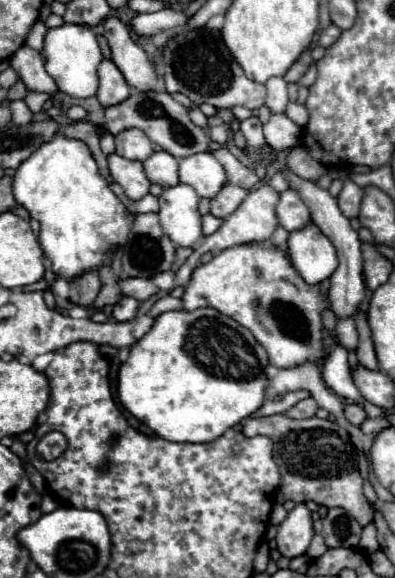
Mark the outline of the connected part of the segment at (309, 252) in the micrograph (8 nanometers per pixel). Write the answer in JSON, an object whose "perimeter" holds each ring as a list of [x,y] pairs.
{"perimeter":[[[314,224],[290,234],[288,256],[308,284],[320,284],[338,266],[336,248]]]}

